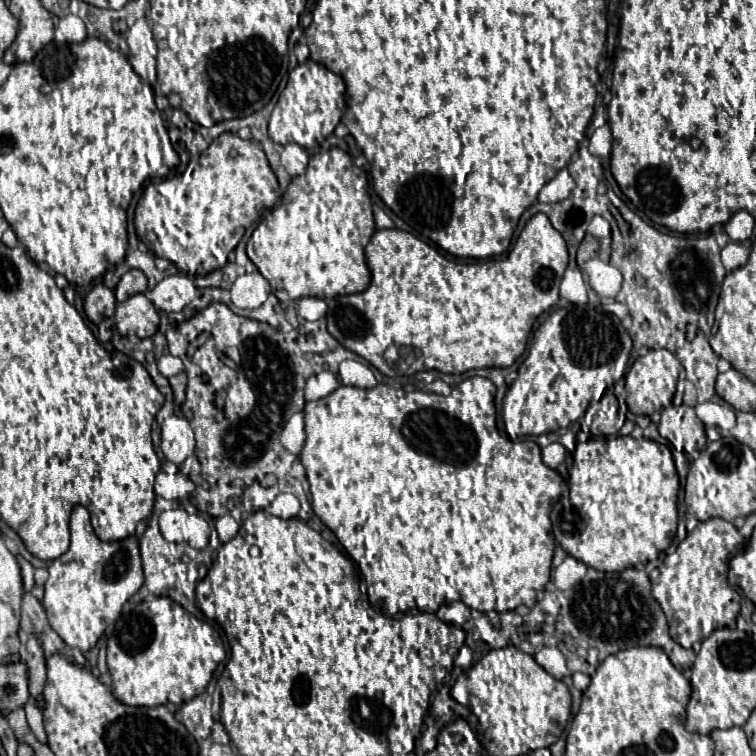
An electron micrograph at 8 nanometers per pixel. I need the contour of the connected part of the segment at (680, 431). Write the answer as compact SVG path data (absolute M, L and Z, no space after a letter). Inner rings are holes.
M670 405L661 412L658 424L659 434L668 440L673 449L690 454L702 450L707 444L707 436L703 423L696 416L695 409L686 405Z

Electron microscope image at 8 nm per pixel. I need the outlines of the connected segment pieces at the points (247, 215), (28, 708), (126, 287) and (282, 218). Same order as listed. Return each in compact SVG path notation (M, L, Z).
M221 133L217 139L213 139L213 143L201 153L199 158L197 159L197 163L195 163L195 167L193 167L193 173L182 173L173 176L173 178L163 179L163 181L152 182L147 189L145 189L145 193L143 193L143 197L139 199L139 203L137 203L137 209L135 209L135 229L137 229L137 235L139 235L139 239L153 251L153 255L157 255L157 257L161 257L161 259L169 259L171 263L175 263L183 273L187 273L187 275L207 275L207 273L211 273L211 271L215 271L215 269L219 269L219 267L223 267L225 263L227 263L227 255L229 255L229 251L233 251L235 247L237 247L237 243L241 241L241 237L245 235L245 231L247 231L247 227L251 227L255 221L259 221L259 217L261 217L261 213L265 211L265 209L271 209L275 203L277 203L277 199L281 197L281 191L279 191L279 183L277 183L277 177L275 177L275 173L271 171L271 167L269 167L269 163L267 163L267 157L265 157L265 153L263 153L263 149L259 147L259 143L257 141L253 141L253 139L241 139L241 137L237 137L235 133Z
M31 698L24 706L26 712L27 722L34 735L41 741L41 743L48 745L47 735L43 727L43 716L40 708L37 706L36 701Z
M131 269L117 283L115 297L117 297L117 301L125 301L127 297L131 297L135 293L145 293L145 291L147 291L147 277L139 269Z
M333 147L329 149L327 153L315 153L311 155L309 159L309 165L307 165L307 171L295 179L291 179L287 191L283 193L281 203L270 211L267 217L261 219L261 223L257 225L257 229L253 231L251 235L251 241L247 243L247 255L255 265L257 269L261 271L261 275L271 283L273 289L285 289L289 293L291 299L301 299L301 297L307 297L307 295L313 295L313 297L321 297L321 299L327 299L327 297L335 297L335 295L347 295L347 293L361 293L363 289L367 289L369 281L371 281L371 275L369 275L369 267L365 263L365 245L369 243L371 235L375 233L375 223L373 218L372 202L367 195L367 173L353 165L353 159L340 148Z

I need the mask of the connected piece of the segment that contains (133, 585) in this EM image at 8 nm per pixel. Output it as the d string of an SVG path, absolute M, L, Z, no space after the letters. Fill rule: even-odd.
M77 505L73 509L69 527L71 547L49 565L43 607L51 629L67 643L67 647L87 653L95 647L105 629L119 619L127 599L143 585L143 567L137 537L127 537L119 543L101 541L91 527L89 511L85 507Z

